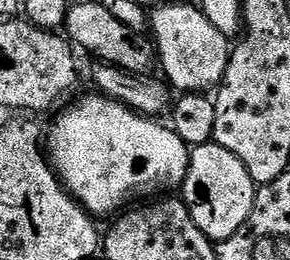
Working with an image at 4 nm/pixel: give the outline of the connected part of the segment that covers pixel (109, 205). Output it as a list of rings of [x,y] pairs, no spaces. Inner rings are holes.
[[[91,91],[88,97],[81,98],[76,105],[70,105],[68,104],[58,114],[60,117],[56,119],[55,126],[49,129],[49,141],[51,137],[49,160],[51,168],[59,176],[63,186],[67,188],[67,192],[92,217],[102,219],[102,217],[109,216],[108,218],[110,218],[112,215],[126,210],[128,206],[140,199],[154,198],[156,196],[155,189],[161,188],[162,185],[168,185],[169,188],[175,190],[182,186],[187,177],[187,165],[191,161],[191,154],[189,146],[171,127],[166,124],[165,126],[159,125],[163,123],[134,113],[120,101],[113,101],[95,91]]]

